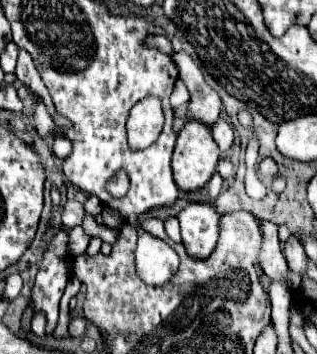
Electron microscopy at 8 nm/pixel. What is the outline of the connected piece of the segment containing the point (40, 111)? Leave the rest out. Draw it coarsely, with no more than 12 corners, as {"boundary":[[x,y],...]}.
{"boundary":[[35,100],[33,118],[41,138],[55,138],[53,118],[43,100]]}

